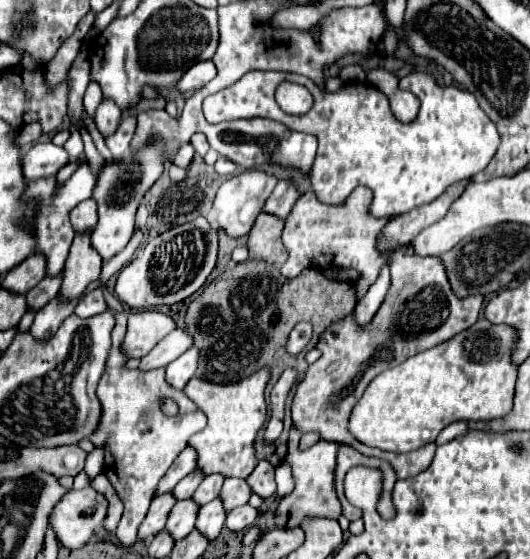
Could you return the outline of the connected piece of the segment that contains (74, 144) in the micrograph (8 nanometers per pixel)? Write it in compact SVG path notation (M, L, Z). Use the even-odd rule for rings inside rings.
M70 125L70 131L72 131L72 135L70 135L70 139L64 143L64 149L66 149L68 155L70 155L70 161L74 161L78 155L84 153L84 145L82 145L80 133L78 133L78 129L76 129L74 125Z

